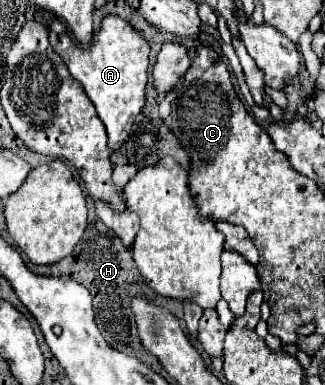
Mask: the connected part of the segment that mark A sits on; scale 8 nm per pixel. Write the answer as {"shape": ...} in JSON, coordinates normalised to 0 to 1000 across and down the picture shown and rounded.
{"shape":[[[366,42],[317,47],[311,83],[292,114],[243,119],[200,83],[151,83],[151,109],[206,166],[218,197],[255,223],[262,244],[286,265],[311,317],[329,332],[335,390],[366,390],[403,343],[415,301],[446,275],[446,218],[458,203],[458,109],[422,78],[409,78],[397,57],[372,52]]]}

